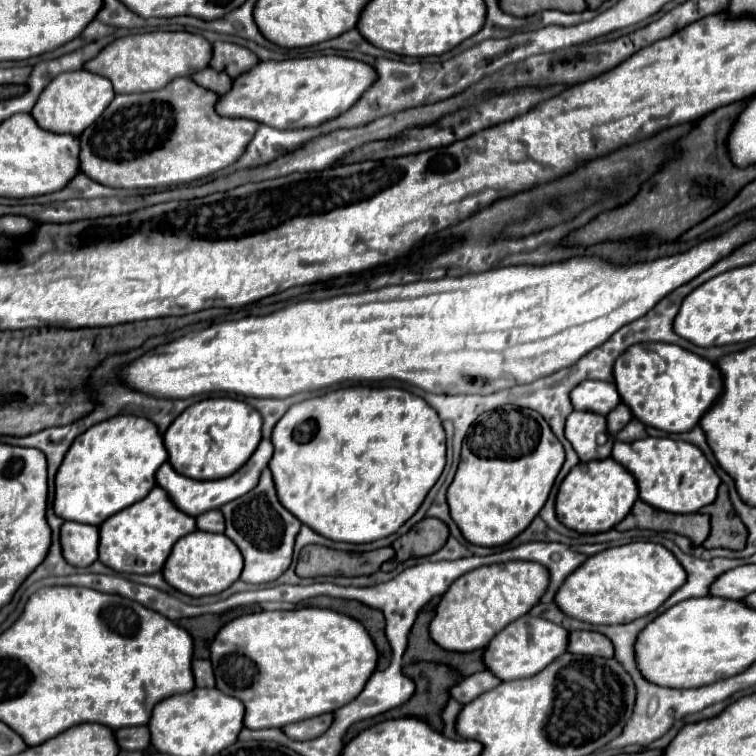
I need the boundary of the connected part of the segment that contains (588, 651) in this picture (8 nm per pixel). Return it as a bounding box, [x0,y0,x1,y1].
[567,631,613,657]

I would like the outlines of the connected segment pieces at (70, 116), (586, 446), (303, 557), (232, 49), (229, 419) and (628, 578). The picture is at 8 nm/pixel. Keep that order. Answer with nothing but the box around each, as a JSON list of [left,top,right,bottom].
[[31,69,115,131],[565,411,611,461],[297,545,393,577],[209,41,259,77],[163,397,261,479],[555,541,687,625]]

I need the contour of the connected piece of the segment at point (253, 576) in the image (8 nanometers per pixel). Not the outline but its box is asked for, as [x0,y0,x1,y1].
[221,469,301,585]

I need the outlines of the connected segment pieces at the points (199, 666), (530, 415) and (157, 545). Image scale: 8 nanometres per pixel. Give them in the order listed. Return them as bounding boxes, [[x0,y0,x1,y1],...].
[[193,659,215,687],[447,405,563,547],[99,487,195,573]]

